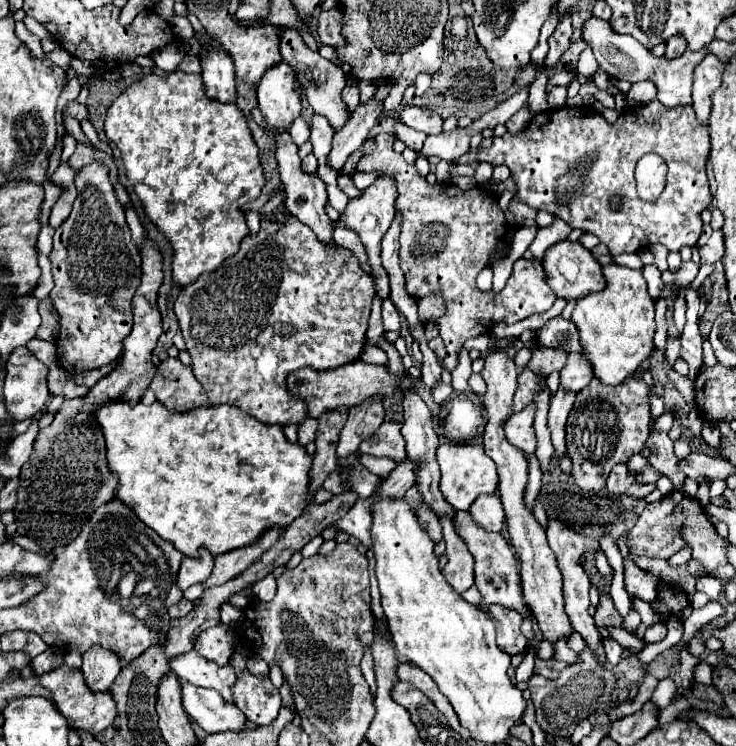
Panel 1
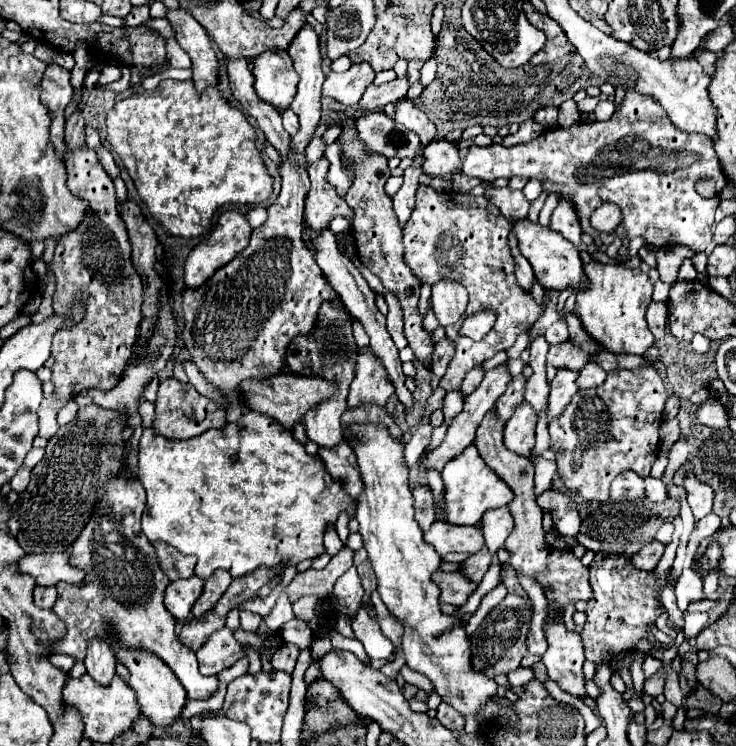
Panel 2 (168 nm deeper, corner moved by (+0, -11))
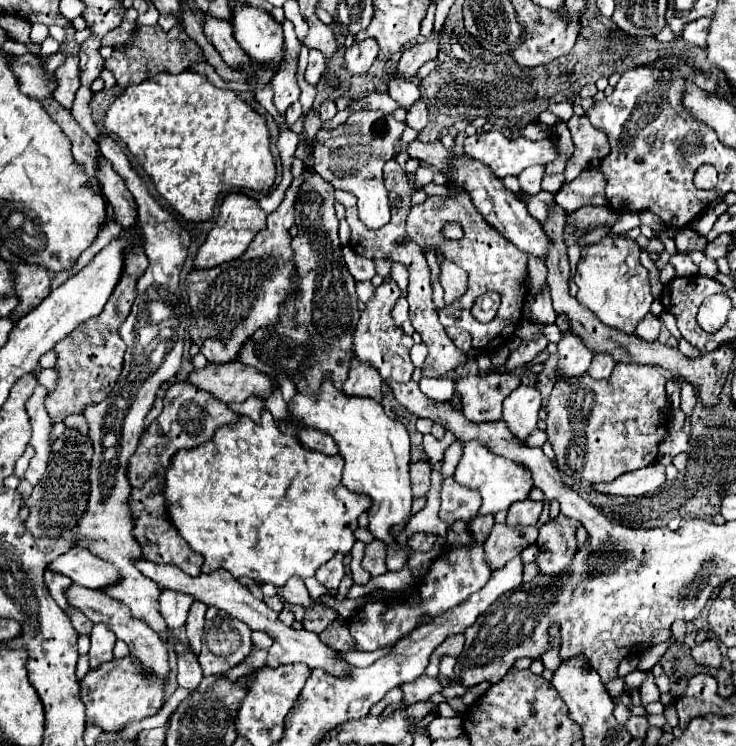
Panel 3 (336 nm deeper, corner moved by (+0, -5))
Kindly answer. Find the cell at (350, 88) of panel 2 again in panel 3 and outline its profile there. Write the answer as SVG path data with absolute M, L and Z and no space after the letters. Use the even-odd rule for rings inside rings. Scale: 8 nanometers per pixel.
M373 38L355 40L345 52L345 68L351 74L365 74L369 66L375 62L379 46Z

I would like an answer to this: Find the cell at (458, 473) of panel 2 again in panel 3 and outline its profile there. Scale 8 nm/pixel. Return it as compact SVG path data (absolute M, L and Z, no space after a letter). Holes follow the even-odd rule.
M467 442L463 446L463 456L457 464L455 480L467 488L479 490L479 494L483 498L483 506L479 510L481 514L495 514L499 510L507 510L513 502L525 500L533 488L531 472L525 466L491 452L481 442Z

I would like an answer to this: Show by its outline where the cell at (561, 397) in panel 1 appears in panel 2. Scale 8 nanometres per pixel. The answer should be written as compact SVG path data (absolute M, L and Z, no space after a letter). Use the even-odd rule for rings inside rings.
M557 370L555 380L551 382L551 394L549 394L549 408L547 408L547 422L557 420L563 410L569 406L571 398L577 392L575 386L575 376L577 372L571 370Z

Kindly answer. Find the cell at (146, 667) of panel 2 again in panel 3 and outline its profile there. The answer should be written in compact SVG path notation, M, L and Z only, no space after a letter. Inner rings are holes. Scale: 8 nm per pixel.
M71 584L67 590L65 590L65 598L67 602L77 608L79 612L83 612L91 622L103 622L105 626L109 626L115 636L123 642L129 644L129 650L131 650L131 656L133 658L139 658L143 662L143 666L147 666L153 674L157 674L159 678L167 680L167 672L169 672L169 662L167 662L167 646L159 640L159 636L147 626L147 622L143 622L141 618L135 618L131 616L131 610L115 600L115 598L109 598L105 592L101 590L89 590L89 588L83 588L79 584Z

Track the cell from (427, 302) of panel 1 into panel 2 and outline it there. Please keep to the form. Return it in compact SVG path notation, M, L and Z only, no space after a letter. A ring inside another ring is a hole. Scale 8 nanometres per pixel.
M443 280L441 284L433 286L431 306L433 306L435 318L439 320L439 326L447 328L463 316L467 306L467 290L455 282Z

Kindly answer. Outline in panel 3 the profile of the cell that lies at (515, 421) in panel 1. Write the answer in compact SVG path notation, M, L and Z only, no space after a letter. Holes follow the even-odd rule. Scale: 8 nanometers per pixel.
M521 384L503 400L503 420L519 440L525 440L537 426L539 408L541 392L533 386Z

